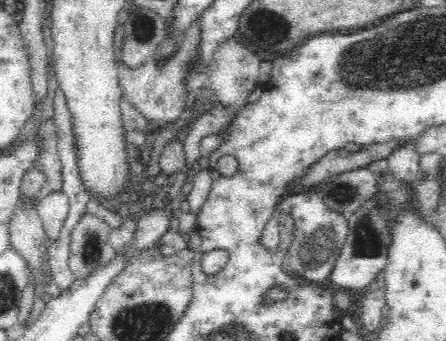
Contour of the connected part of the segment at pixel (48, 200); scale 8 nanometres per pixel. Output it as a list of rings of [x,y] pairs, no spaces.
[[[52,191],[39,200],[38,213],[43,221],[46,235],[54,240],[69,212],[69,196],[64,191]]]

